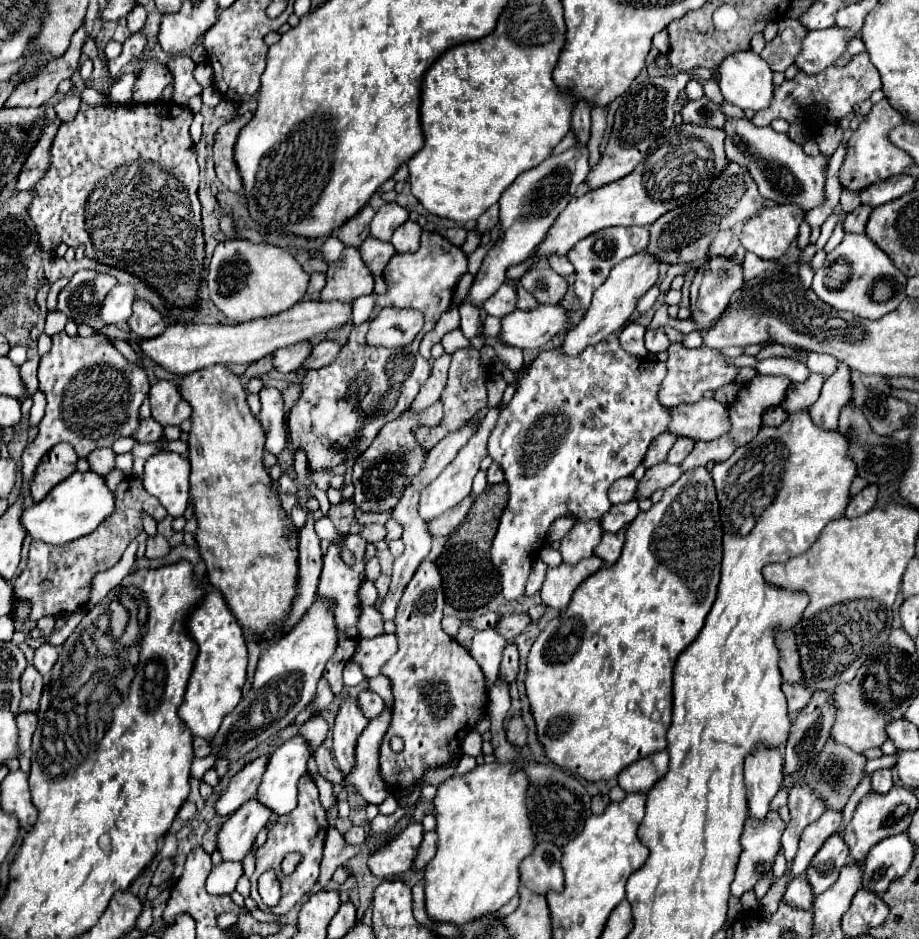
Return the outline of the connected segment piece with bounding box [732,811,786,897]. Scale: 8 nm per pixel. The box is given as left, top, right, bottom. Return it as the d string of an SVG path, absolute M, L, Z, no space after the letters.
M768 811L768 815L764 819L754 819L754 817L748 817L746 823L744 823L744 831L742 831L742 837L740 837L740 845L742 845L742 853L740 853L740 859L738 859L738 865L736 865L736 879L732 881L732 895L734 897L742 897L742 893L750 891L756 881L772 869L772 863L774 863L774 857L780 849L780 835L784 833L786 825L782 823L778 811Z

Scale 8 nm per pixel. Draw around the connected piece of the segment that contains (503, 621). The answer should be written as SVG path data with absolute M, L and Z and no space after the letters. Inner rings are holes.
M502 615L496 623L496 631L508 639L508 641L514 641L514 637L524 631L524 627L528 627L530 623L530 617L528 615Z

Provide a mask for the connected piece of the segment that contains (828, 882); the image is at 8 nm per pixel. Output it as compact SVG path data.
M832 835L806 869L806 879L812 887L812 893L820 895L826 889L830 889L836 883L840 869L846 865L846 861L848 861L848 847L844 847L840 835Z

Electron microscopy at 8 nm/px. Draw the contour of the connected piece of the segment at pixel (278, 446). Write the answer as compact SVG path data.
M266 387L260 391L262 411L258 421L266 433L266 451L278 455L286 447L286 411L282 393L274 387Z

